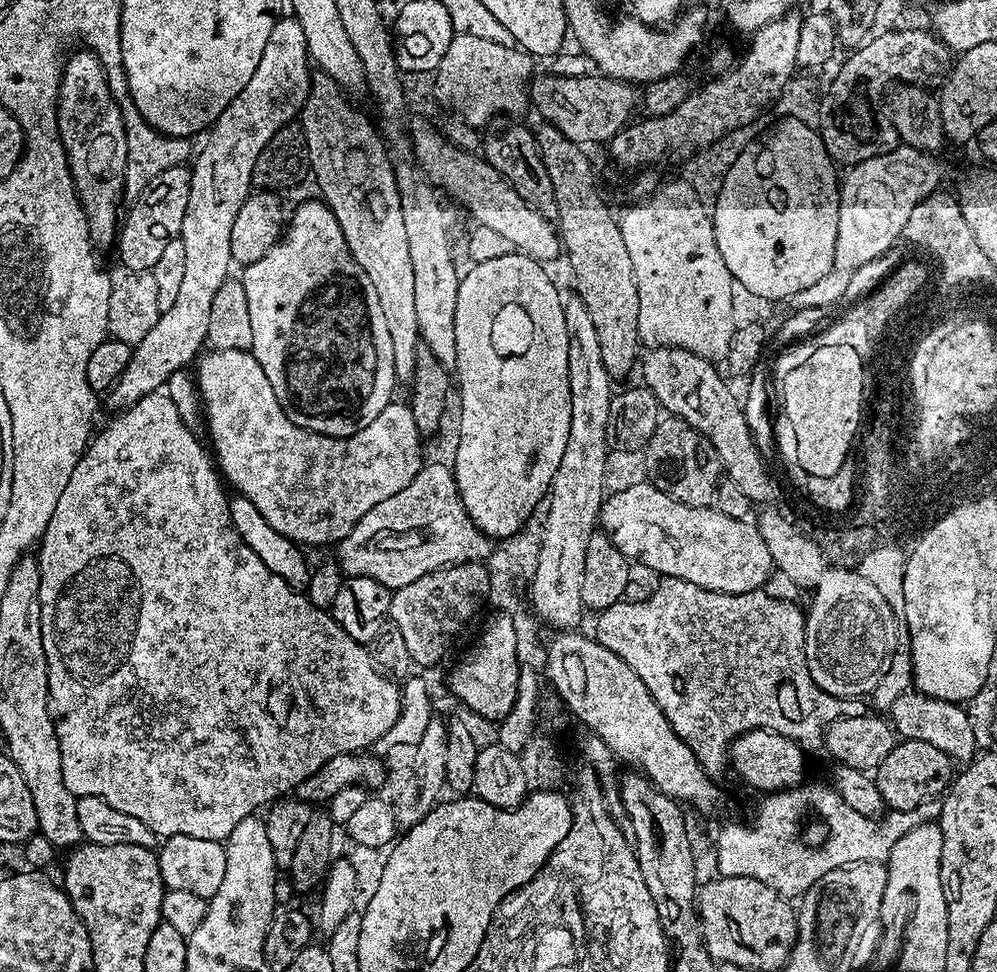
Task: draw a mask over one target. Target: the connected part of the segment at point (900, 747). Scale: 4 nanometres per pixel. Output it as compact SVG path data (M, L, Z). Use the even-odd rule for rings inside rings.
M901 739L874 769L874 779L883 803L888 808L908 812L931 796L939 797L949 787L954 776L952 767L954 761L951 757L938 750L938 747L932 746L930 742Z

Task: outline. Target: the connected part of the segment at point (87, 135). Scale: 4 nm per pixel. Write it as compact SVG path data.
M91 50L79 51L73 51L64 60L56 103L56 121L76 196L87 218L88 236L93 247L103 250L111 243L113 245L118 238L118 202L122 200L124 174L128 170L128 135L120 104L112 96L102 62Z

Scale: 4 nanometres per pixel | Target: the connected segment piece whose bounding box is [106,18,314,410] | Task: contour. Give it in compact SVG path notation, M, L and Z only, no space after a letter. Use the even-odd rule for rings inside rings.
M295 18L277 19L274 30L270 30L270 38L266 38L266 50L262 50L262 58L258 58L258 70L254 70L254 78L246 82L242 94L222 110L216 123L207 129L203 137L204 145L199 145L190 164L190 198L186 202L186 218L182 218L182 230L178 239L186 246L186 271L178 289L178 298L170 310L160 313L158 322L154 322L154 330L142 338L132 349L132 357L122 370L120 378L111 387L106 398L113 404L113 409L129 408L134 402L141 400L152 392L159 392L167 385L170 374L187 369L201 355L210 330L210 302L214 302L214 294L224 280L229 279L228 267L233 267L230 250L230 228L238 214L239 207L247 200L253 187L252 175L254 162L258 162L258 154L278 134L284 124L291 124L301 115L301 108L311 90L313 69L307 50L306 37L302 26Z

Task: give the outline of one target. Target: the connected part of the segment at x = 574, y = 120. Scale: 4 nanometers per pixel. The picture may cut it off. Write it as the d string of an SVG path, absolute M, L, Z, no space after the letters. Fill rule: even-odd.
M591 74L592 76L542 76L528 88L532 106L538 108L540 117L550 123L566 138L575 144L589 146L612 139L624 129L624 125L633 119L632 107L638 104L637 93L633 85L622 80L612 80L608 76Z

